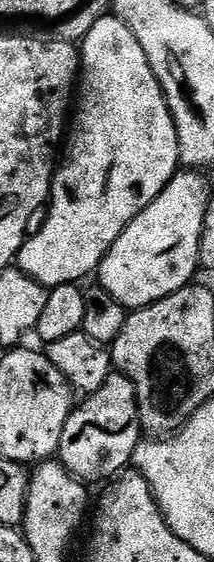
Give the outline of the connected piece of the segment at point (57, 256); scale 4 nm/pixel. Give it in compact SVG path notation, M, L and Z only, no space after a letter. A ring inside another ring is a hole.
M105 16L98 20L98 24L94 24L94 28L90 28L90 32L84 37L84 41L79 47L79 51L78 101L75 103L74 117L71 119L70 129L66 134L66 145L62 150L62 161L57 165L56 172L52 176L52 192L50 201L46 206L46 213L43 215L43 218L45 217L44 223L41 224L40 231L37 234L35 231L25 241L18 255L18 269L26 272L26 276L30 276L35 282L41 282L43 286L49 288L80 284L83 283L82 280L87 274L95 275L99 271L100 262L110 252L114 240L118 240L118 236L122 236L125 228L171 184L172 179L176 177L182 166L180 149L178 148L178 132L168 107L168 101L154 76L154 72L150 68L150 64L146 60L146 52L142 52L142 44L138 44L138 36L134 36L134 32L130 32L130 28L121 18Z

